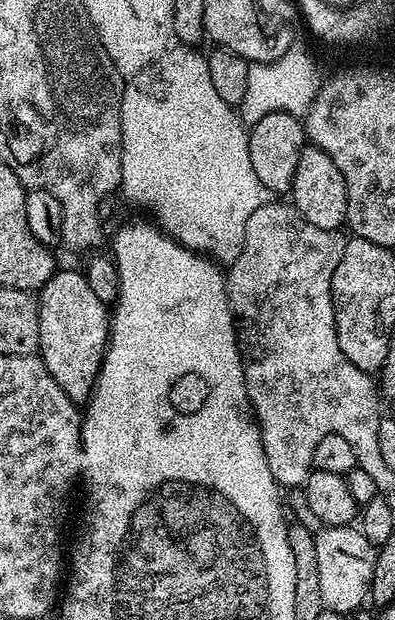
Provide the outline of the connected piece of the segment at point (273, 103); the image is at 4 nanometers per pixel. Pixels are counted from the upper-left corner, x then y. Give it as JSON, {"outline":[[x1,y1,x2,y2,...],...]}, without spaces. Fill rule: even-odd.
{"outline":[[293,44,271,62,255,62,247,73,246,93,238,107,238,115,245,126,256,125,258,120,272,113,290,113,302,117,307,114,320,90,322,76,315,59,304,49]]}

